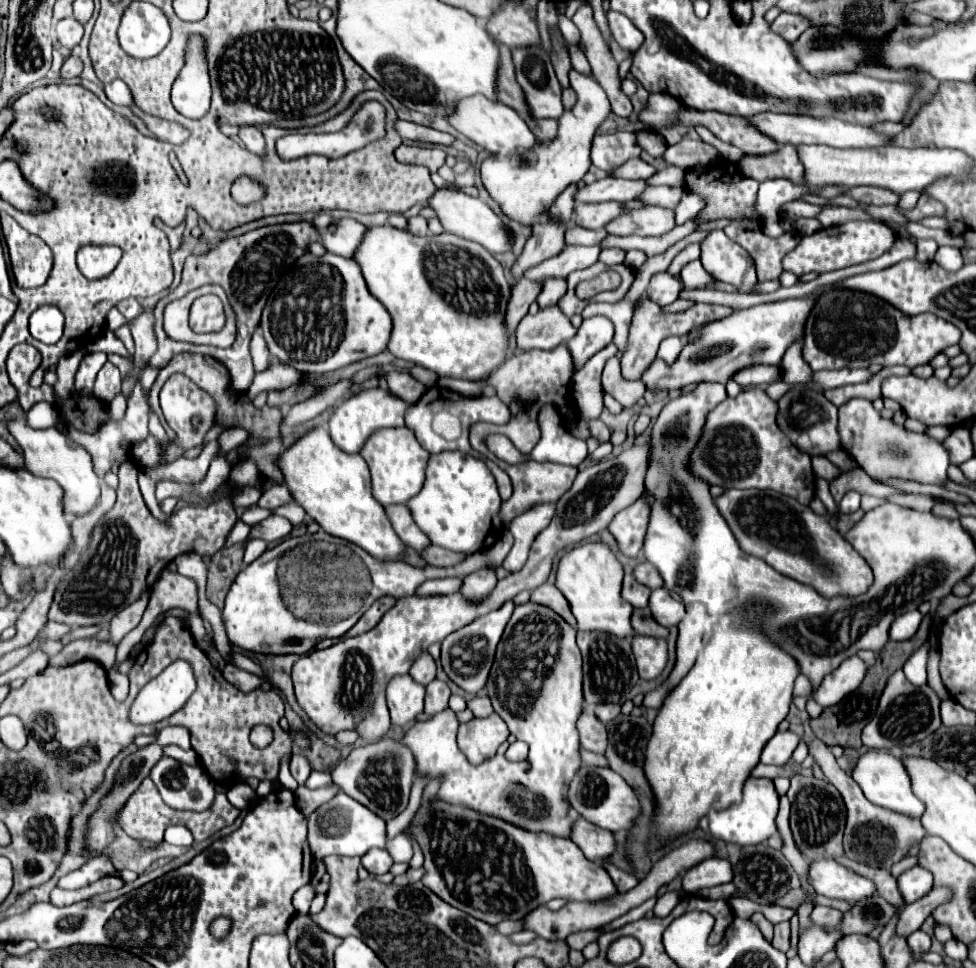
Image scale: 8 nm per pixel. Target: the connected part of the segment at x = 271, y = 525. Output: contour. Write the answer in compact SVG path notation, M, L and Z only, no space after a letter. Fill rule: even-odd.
M274 514L274 516L266 518L264 522L256 524L250 532L250 538L262 538L266 542L276 542L276 540L286 538L290 534L290 530L292 530L292 524L286 518Z

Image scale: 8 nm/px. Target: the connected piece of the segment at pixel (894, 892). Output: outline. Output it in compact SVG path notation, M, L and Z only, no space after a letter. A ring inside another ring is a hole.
M836 856L834 860L838 860L838 862L842 862L846 868L852 868L852 870L856 870L860 876L864 876L864 878L868 878L868 880L872 880L874 884L876 884L876 890L878 890L878 894L884 898L884 900L888 900L890 904L894 904L894 906L904 906L904 900L902 900L902 896L900 896L900 890L898 890L898 884L896 884L896 878L892 878L892 874L888 872L888 870L880 870L880 868L872 868L872 866L866 866L866 864L856 864L854 860L848 860L846 856Z

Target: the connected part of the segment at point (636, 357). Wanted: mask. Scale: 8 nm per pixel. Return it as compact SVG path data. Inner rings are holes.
M696 304L686 312L678 312L678 314L664 314L660 310L660 306L640 306L634 312L634 320L630 326L630 338L628 338L628 350L622 356L622 378L624 380L638 380L642 378L642 372L646 372L648 364L652 364L656 352L658 352L658 344L668 338L668 336L684 336L688 334L692 328L706 324L706 322L714 322L720 320L724 316L732 314L730 308L726 306L716 306L716 304Z

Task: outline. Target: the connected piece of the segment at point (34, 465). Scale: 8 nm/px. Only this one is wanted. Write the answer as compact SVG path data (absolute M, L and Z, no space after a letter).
M8 420L6 422L8 432L14 436L14 440L20 444L24 454L24 466L34 472L34 476L46 476L54 478L62 490L64 490L64 512L72 514L86 514L90 512L100 498L100 478L94 474L92 458L84 450L84 446L72 442L64 432L58 428L44 428L34 430L26 424L26 420Z

